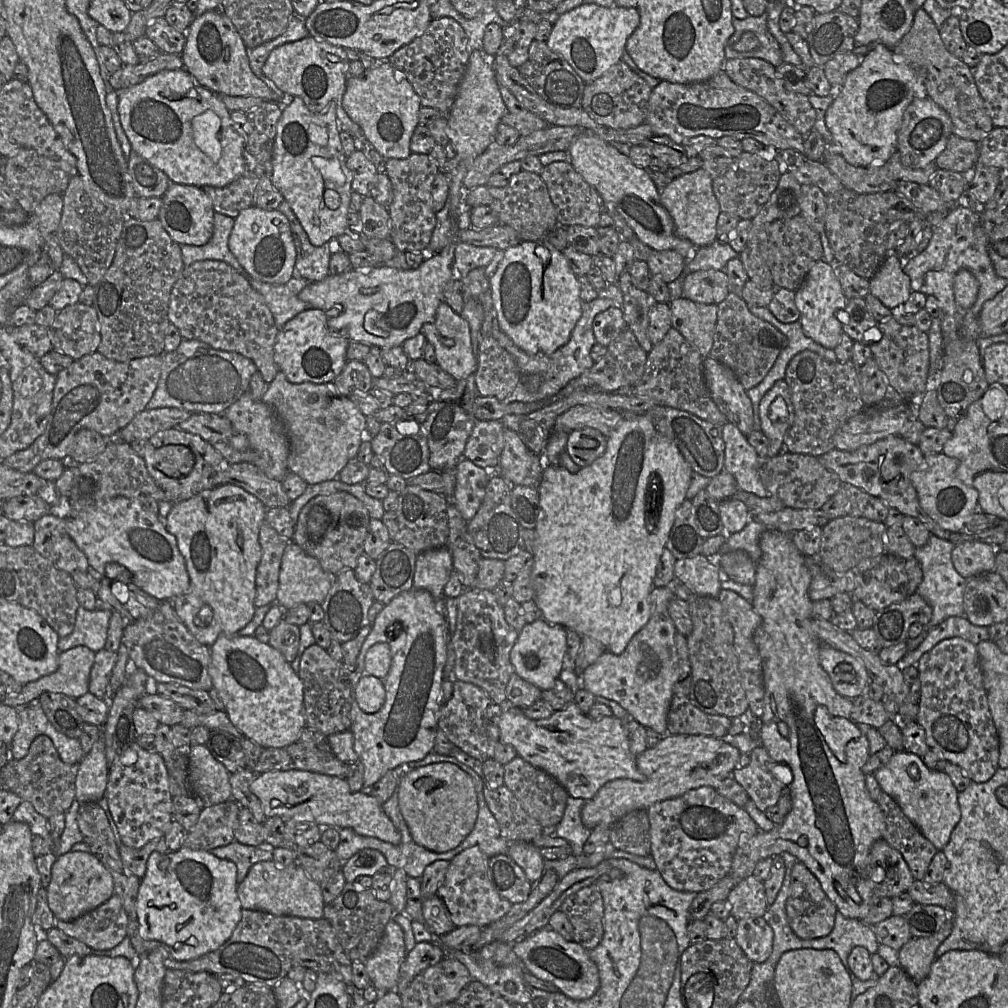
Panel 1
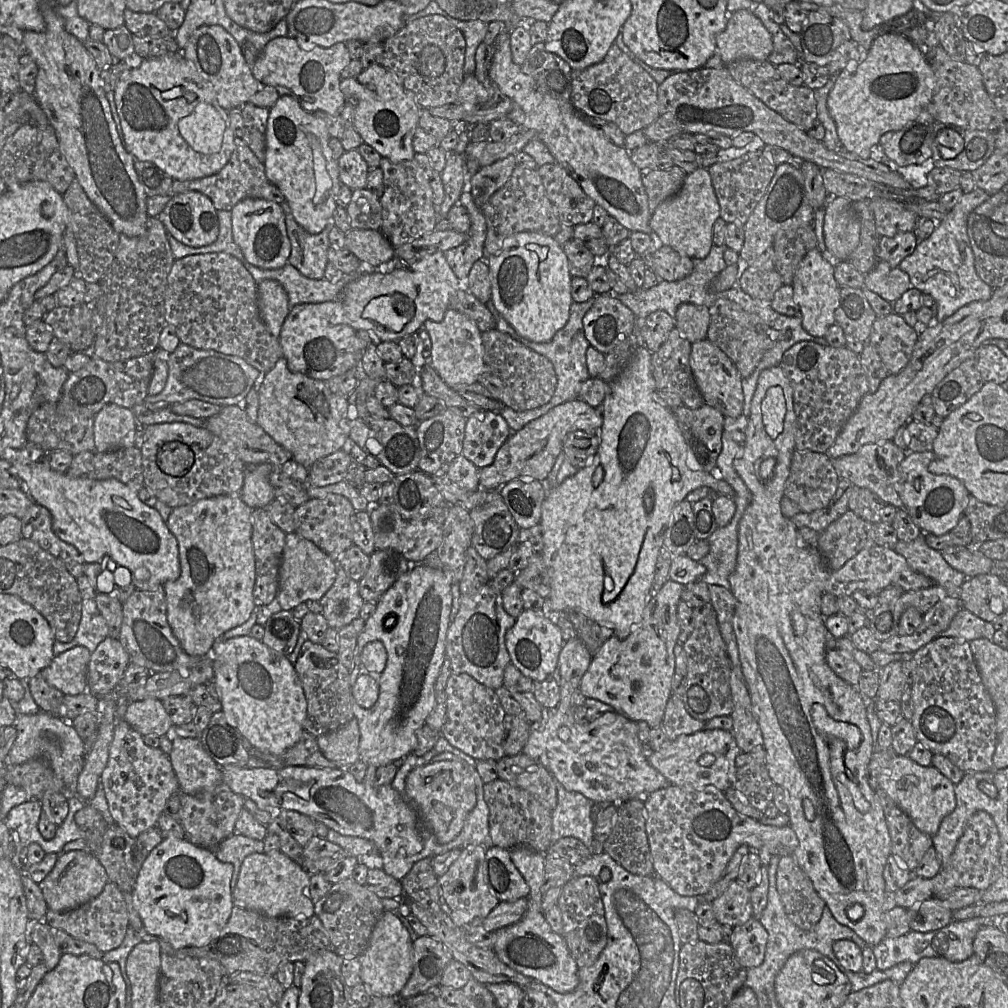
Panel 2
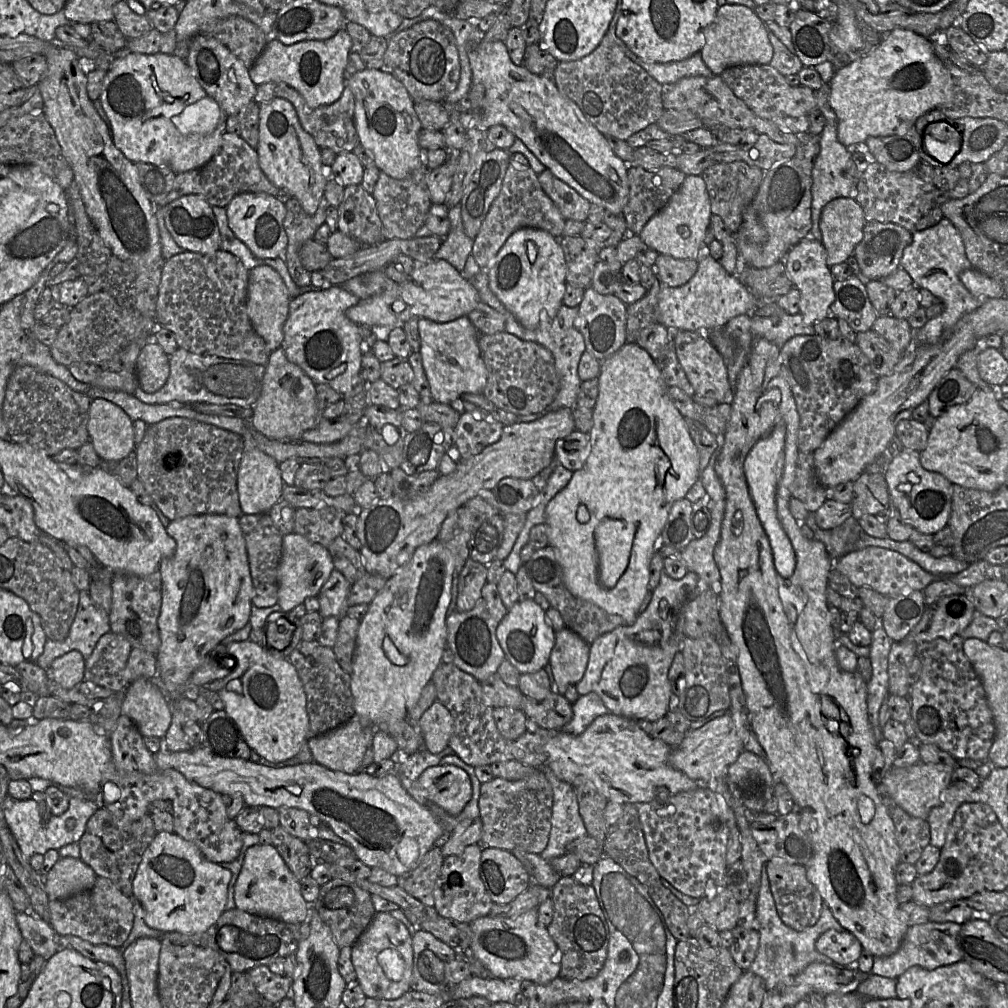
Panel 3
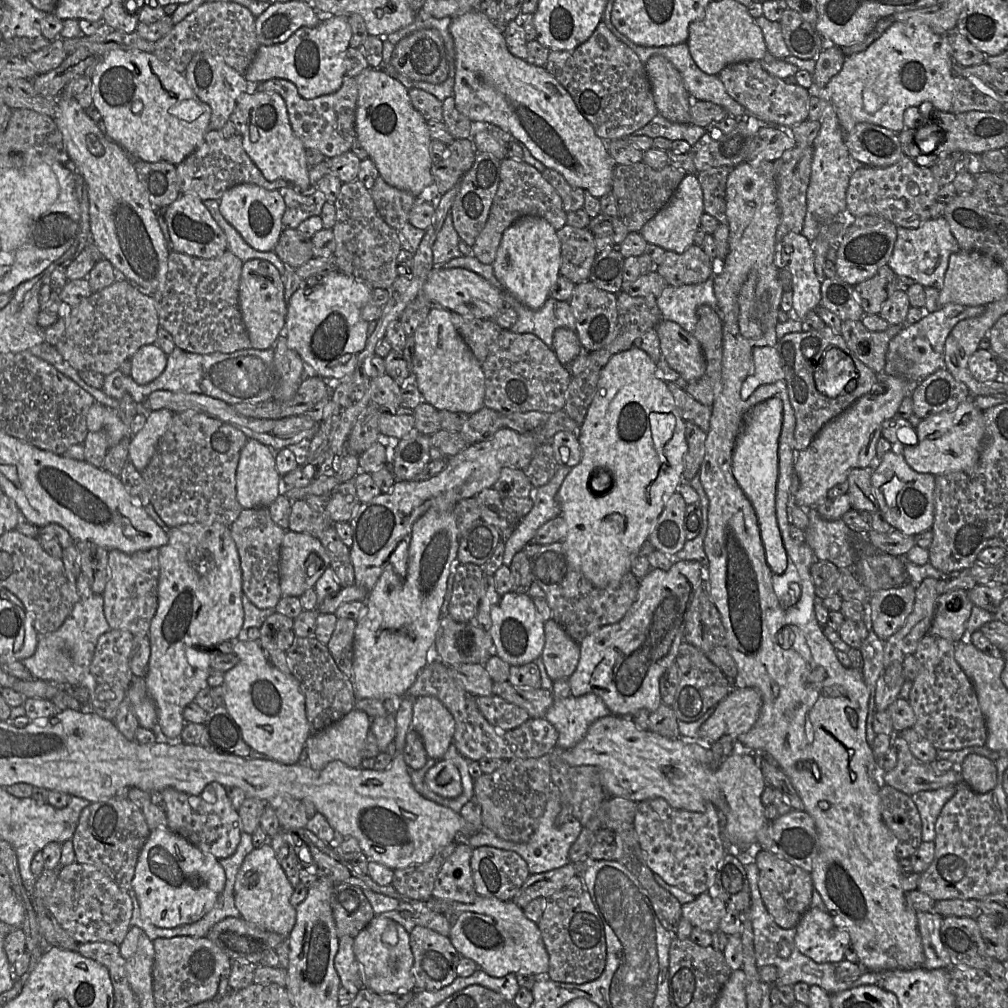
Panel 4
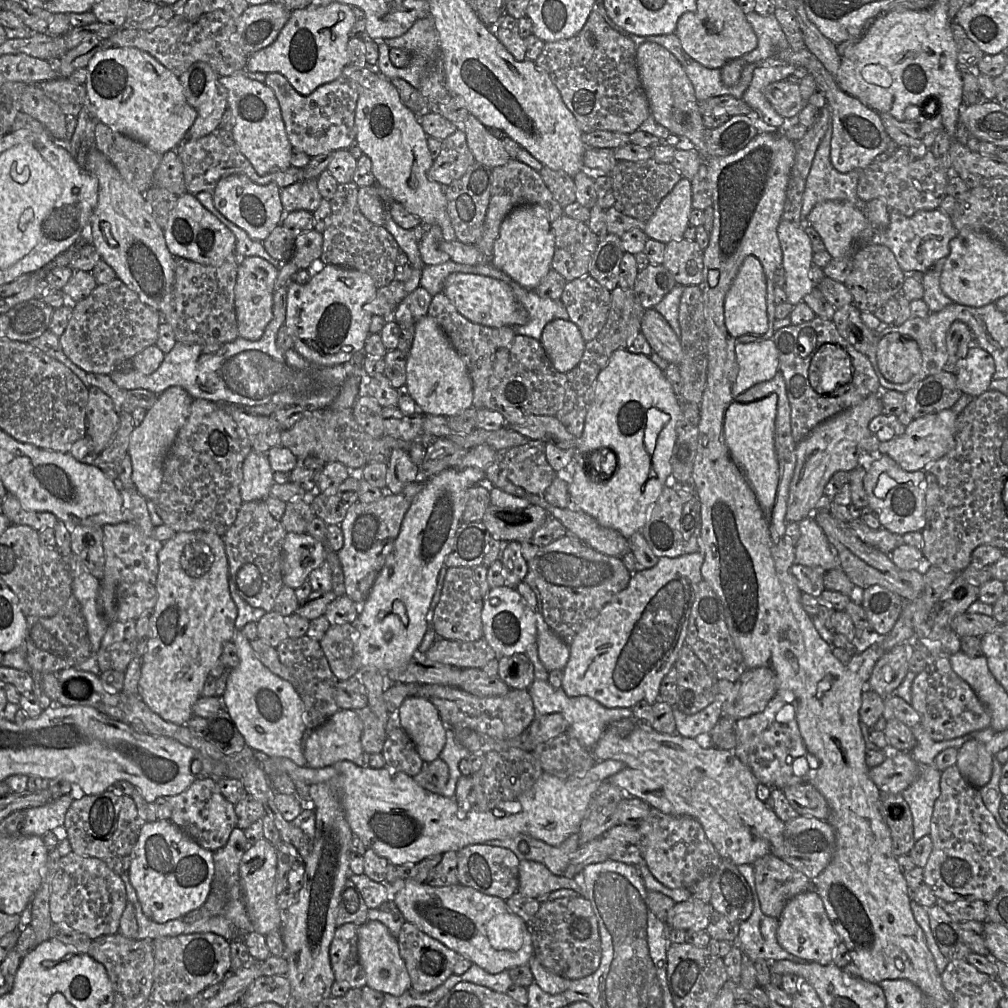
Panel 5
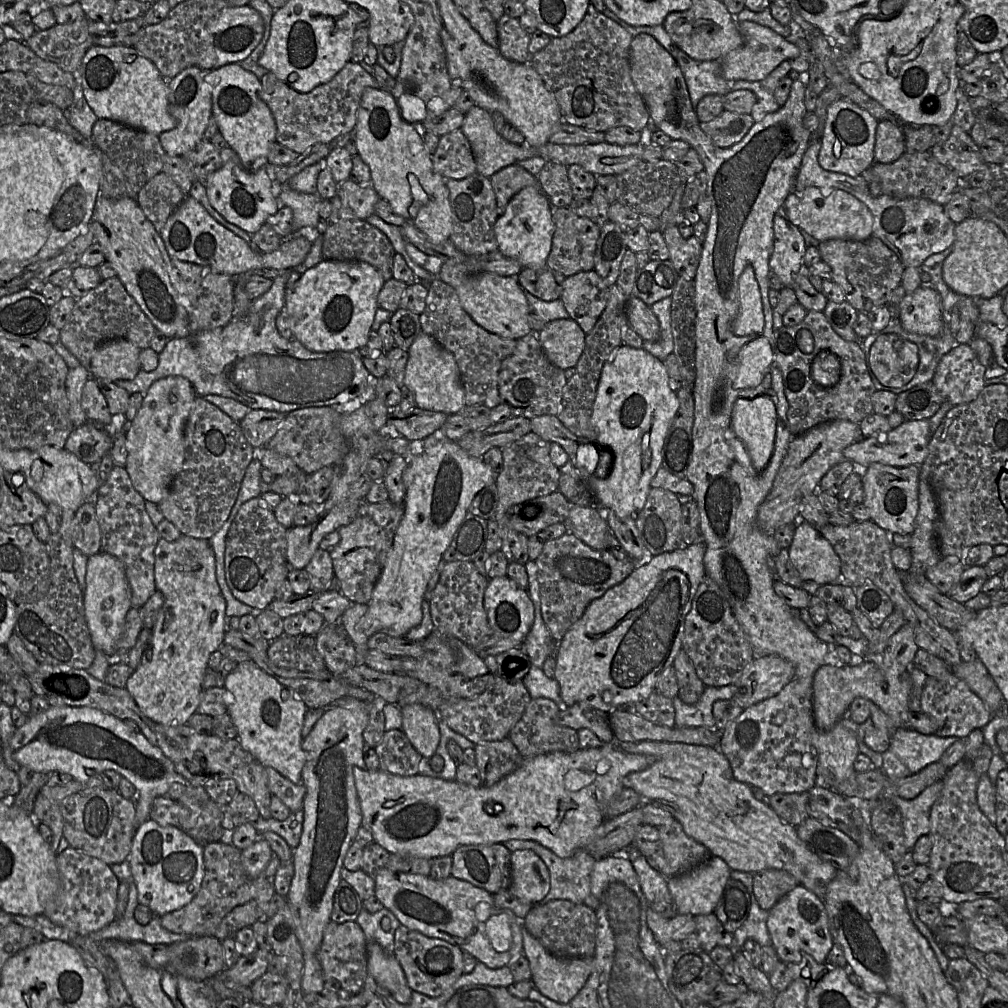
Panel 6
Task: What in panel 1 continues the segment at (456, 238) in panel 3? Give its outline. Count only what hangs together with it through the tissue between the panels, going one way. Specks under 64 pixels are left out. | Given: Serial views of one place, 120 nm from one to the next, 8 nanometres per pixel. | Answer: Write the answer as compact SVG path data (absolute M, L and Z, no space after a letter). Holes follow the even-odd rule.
M458 242L454 253L454 266L457 275L460 278L466 277L471 270L486 267L499 251L501 250L494 247Z

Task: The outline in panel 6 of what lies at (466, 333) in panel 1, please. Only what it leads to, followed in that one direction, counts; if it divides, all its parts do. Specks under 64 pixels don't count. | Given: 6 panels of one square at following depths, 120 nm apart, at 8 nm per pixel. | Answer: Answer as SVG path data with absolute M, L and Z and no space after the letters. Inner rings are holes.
M422 331L408 350L403 385L413 393L415 404L421 409L452 415L465 406L465 393L453 354Z

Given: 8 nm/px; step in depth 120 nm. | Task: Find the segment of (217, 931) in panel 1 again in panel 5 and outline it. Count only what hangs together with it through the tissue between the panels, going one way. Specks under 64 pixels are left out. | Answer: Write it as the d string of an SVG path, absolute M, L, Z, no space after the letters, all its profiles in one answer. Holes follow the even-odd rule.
M170 820L146 822L133 849L128 876L148 919L159 924L181 919L201 907L211 892L213 852L199 846Z

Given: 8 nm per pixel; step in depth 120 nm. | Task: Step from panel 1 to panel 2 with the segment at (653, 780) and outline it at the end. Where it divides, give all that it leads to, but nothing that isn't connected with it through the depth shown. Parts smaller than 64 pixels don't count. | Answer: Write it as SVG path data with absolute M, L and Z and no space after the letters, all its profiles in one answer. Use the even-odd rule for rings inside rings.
M704 729L680 735L667 741L660 749L648 751L648 761L670 784L683 788L702 789L713 785L724 792L733 787L735 759L741 753L733 733L723 729Z

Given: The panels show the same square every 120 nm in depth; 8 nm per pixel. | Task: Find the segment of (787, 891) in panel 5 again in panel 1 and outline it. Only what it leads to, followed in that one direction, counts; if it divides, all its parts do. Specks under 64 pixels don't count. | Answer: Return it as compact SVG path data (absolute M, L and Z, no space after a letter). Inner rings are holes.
M797 862L791 873L791 884L786 901L786 913L792 931L801 939L822 938L831 933L835 924L837 908L827 897L819 880L801 862Z

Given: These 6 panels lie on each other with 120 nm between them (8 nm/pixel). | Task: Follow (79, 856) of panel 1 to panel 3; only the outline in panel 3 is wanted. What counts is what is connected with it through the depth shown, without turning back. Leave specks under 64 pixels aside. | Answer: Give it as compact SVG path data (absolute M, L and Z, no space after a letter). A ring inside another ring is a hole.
M60 857L44 876L49 900L63 900L93 887L97 875L80 858Z

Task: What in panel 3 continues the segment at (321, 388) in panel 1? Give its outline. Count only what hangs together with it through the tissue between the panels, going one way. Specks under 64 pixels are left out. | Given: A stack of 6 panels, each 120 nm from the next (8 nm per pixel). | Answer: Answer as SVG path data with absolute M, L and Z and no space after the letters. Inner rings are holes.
M282 347L270 353L260 395L253 406L251 424L268 438L281 442L301 441L303 433L319 423L321 411L316 404L316 384L298 365L290 362Z

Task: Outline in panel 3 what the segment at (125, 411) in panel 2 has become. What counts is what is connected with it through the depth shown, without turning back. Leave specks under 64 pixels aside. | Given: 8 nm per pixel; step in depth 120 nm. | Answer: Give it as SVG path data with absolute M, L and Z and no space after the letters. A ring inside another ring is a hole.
M108 400L91 401L87 429L102 461L119 461L135 448L133 421L122 408Z

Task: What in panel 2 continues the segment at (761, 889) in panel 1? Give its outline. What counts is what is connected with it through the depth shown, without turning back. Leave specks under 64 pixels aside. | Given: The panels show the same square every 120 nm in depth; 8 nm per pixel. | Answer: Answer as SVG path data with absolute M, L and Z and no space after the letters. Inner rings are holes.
M737 879L729 884L711 906L716 921L722 925L735 927L753 918L751 890Z

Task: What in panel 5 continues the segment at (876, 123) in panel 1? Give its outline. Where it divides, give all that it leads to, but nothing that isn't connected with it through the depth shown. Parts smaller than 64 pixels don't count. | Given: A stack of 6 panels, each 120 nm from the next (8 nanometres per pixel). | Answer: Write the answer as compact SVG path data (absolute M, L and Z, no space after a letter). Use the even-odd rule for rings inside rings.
M934 1L928 8L922 10L893 9L874 18L865 34L853 45L846 47L834 78L839 88L846 94L858 99L877 113L889 113L899 121L905 121L904 110L909 105L922 107L924 102L931 103L929 112L933 114L937 111L934 108L938 108L944 130L955 139L963 96L962 80L957 67L957 47L947 5Z

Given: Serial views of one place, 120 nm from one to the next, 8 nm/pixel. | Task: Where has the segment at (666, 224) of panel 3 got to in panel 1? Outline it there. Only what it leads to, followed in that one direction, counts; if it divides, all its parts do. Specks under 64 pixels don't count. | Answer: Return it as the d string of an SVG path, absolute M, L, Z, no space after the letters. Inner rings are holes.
M700 168L672 180L660 192L661 203L673 220L676 234L696 248L709 246L716 241L716 224L721 210L713 193L712 181L709 173Z

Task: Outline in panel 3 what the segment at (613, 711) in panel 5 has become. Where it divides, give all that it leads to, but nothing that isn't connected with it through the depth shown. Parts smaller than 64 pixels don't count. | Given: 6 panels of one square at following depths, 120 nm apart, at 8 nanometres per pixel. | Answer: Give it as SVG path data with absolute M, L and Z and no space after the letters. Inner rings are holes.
M589 692L572 703L573 716L562 727L562 731L572 735L581 734L591 722L598 716L609 713L600 696L595 692Z

